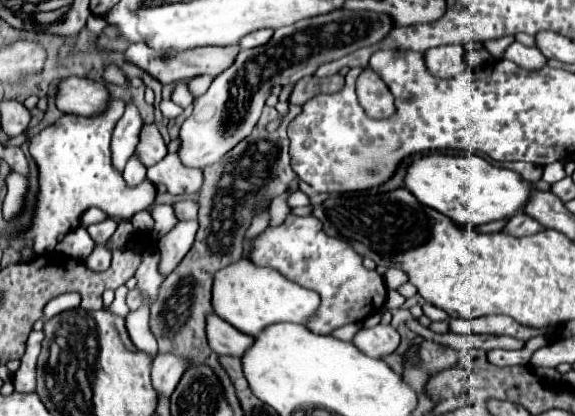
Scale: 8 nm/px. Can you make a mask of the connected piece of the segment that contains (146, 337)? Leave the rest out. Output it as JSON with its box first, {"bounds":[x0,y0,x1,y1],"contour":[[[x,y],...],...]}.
{"bounds":[126,303,158,357],"contour":[[[146,303],[141,306],[140,309],[128,313],[128,315],[126,315],[126,321],[128,321],[128,335],[130,335],[132,343],[134,343],[140,351],[144,351],[146,355],[154,357],[156,351],[158,351],[158,347],[156,347],[154,335],[150,333],[149,304]]]}

